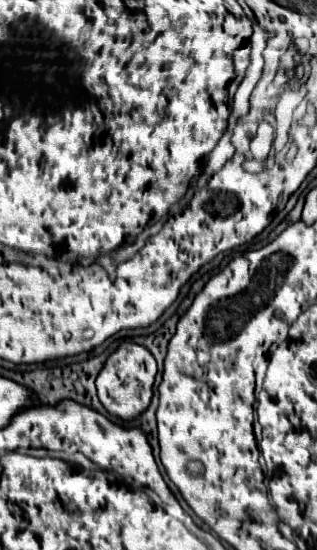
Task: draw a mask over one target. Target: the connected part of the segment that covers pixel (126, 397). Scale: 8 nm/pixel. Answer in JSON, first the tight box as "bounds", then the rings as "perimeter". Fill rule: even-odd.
{"bounds":[96,341,156,421],"perimeter":[[[124,341],[114,353],[110,353],[110,357],[106,359],[106,363],[96,379],[98,397],[112,415],[130,421],[150,405],[154,377],[156,377],[156,361],[154,361],[152,353],[142,345]]]}

